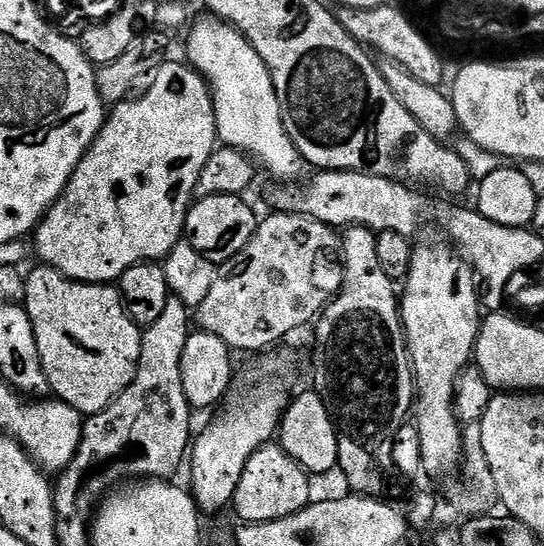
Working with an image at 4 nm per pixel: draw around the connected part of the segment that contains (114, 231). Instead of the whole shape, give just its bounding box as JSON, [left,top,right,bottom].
[32,61,219,284]

